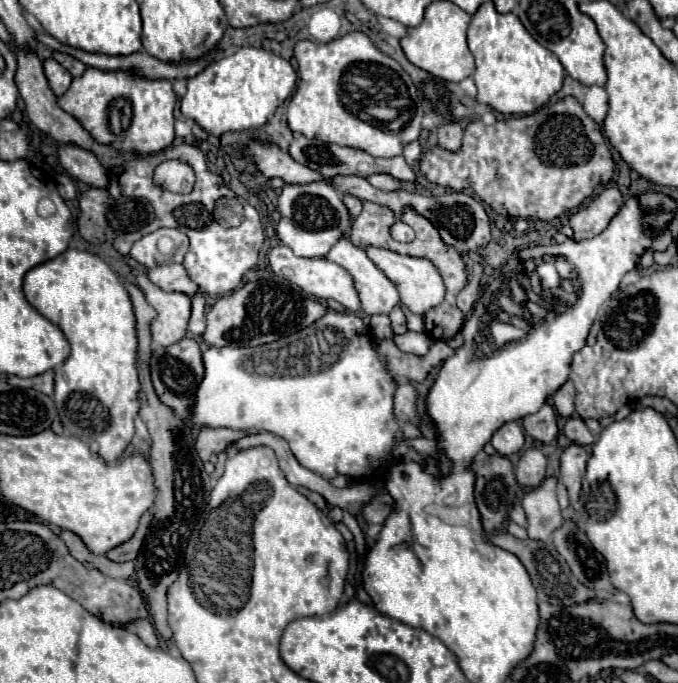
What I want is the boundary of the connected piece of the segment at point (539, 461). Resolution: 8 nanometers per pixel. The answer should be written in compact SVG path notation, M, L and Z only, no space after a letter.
M529 448L521 454L515 466L517 482L523 486L531 486L531 488L539 486L545 478L545 468L547 468L547 458L537 448Z

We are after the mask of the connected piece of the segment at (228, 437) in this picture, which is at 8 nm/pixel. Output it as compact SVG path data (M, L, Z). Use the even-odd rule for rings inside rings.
M201 428L197 436L197 452L201 460L217 462L217 454L225 450L231 442L237 442L237 438L243 438L247 432L243 430L231 430L231 428Z

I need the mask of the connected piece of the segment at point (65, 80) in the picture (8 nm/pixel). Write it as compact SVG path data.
M53 58L45 60L43 68L45 68L45 76L47 76L47 80L49 80L51 90L53 90L57 96L65 94L65 90L69 88L69 84L71 84L71 80L73 80L73 76L69 74L69 70L65 70L65 68L63 68L59 62L55 62Z

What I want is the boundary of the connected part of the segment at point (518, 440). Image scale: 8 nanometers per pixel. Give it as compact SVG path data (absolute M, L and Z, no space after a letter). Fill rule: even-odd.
M507 422L493 434L491 444L501 456L511 456L523 448L523 440L523 428L517 422Z

